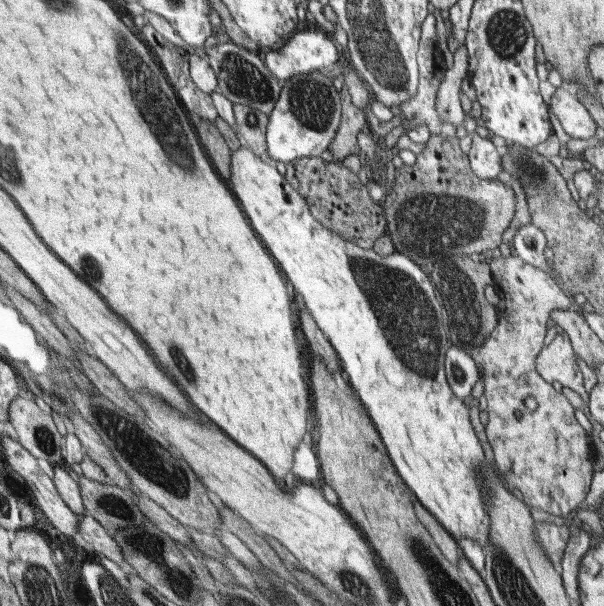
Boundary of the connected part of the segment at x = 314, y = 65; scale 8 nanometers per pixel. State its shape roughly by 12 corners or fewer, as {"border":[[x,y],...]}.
{"border":[[301,30],[265,66],[277,80],[320,72],[339,61],[322,30]]}

